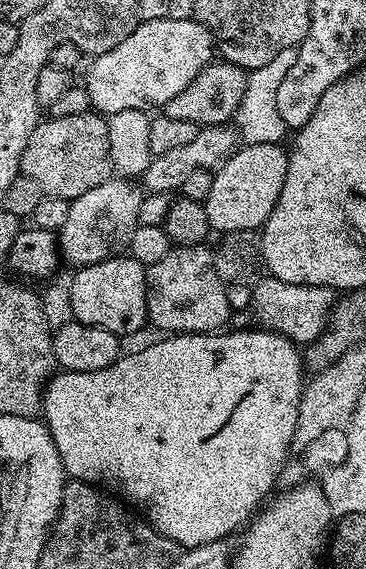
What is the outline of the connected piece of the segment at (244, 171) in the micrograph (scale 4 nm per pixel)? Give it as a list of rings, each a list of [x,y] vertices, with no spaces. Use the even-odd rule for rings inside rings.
[[[281,144],[242,145],[216,169],[211,190],[203,201],[210,229],[219,234],[260,229],[282,193],[288,165],[288,151]]]

